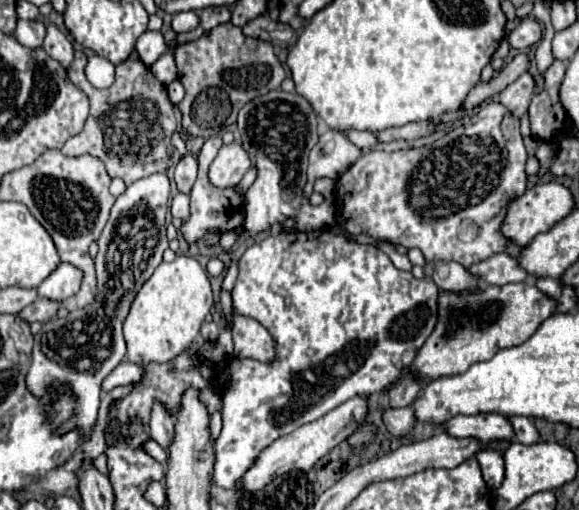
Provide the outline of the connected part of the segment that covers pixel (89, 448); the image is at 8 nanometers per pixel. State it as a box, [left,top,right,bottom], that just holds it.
[62,383,134,472]

